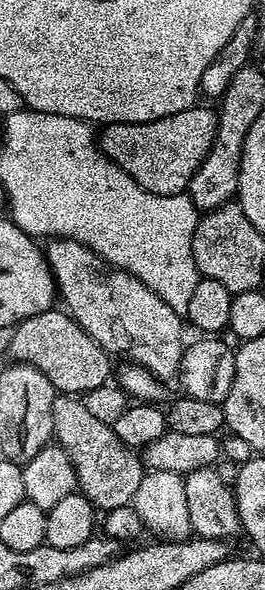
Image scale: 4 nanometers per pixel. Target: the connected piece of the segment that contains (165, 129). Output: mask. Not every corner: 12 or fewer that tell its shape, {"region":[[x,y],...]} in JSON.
{"region":[[214,108],[104,124],[99,149],[145,191],[182,193],[209,155]]}

